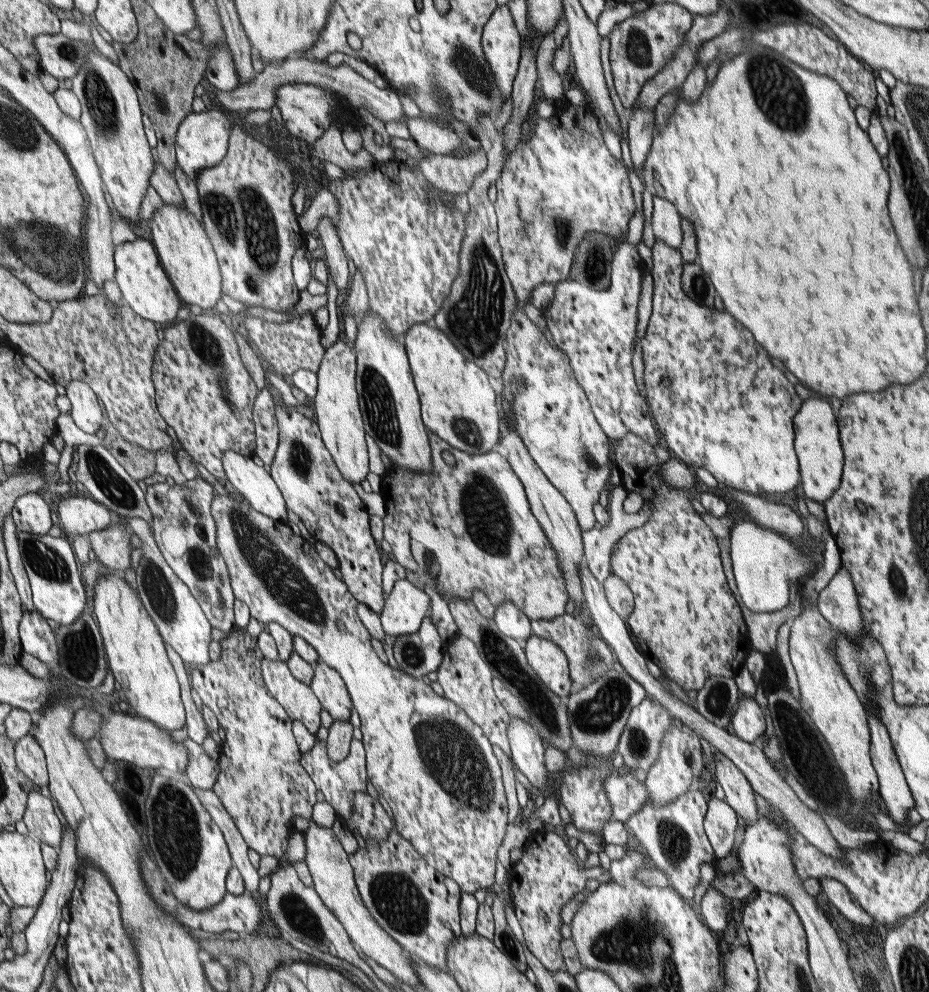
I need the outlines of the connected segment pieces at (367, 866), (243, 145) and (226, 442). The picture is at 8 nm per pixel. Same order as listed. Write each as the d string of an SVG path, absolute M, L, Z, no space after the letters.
M395 830L385 842L373 842L365 850L349 854L361 902L381 926L411 958L445 970L445 948L461 936L461 896L457 884L433 868L409 840Z
M233 124L233 132L229 134L229 148L227 148L227 154L225 158L217 164L217 166L211 166L209 170L201 170L199 176L197 176L197 192L199 192L199 202L201 202L201 214L203 214L203 228L205 228L205 234L211 242L211 248L215 252L215 258L217 258L217 264L219 264L219 274L221 274L221 294L223 296L229 296L231 300L237 300L241 304L245 304L247 308L249 306L263 306L263 308L271 308L271 310L277 310L277 312L283 312L287 306L295 306L299 302L299 292L297 292L297 284L293 280L293 270L291 270L291 264L293 264L293 258L295 258L295 252L301 248L303 244L303 232L301 228L297 226L297 220L295 220L295 214L293 214L293 208L291 208L291 194L295 190L295 184L293 184L293 170L289 168L289 164L285 160L281 160L279 156L275 156L269 148L265 148L261 142L253 140L249 134L243 132L243 128L235 126Z
M189 312L187 320L177 320L175 324L163 330L161 346L157 346L153 354L153 386L155 386L155 402L161 418L173 428L175 438L179 444L191 454L193 462L201 464L215 480L225 482L225 470L221 462L221 454L225 450L235 450L241 456L251 458L255 450L255 412L253 412L253 398L257 394L257 384L251 380L249 372L245 370L239 346L233 342L233 334L217 314L201 312L193 316Z

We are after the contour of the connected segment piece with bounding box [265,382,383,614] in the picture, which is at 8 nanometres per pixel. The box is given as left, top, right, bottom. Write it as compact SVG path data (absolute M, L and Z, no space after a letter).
M267 382L267 392L273 404L275 422L279 428L279 442L275 450L275 458L271 462L271 478L281 490L287 508L299 516L307 532L315 542L331 548L339 560L341 578L347 582L349 592L359 604L369 606L373 612L381 612L383 592L381 592L381 560L379 552L373 544L367 526L367 512L361 504L359 496L353 492L349 480L341 476L337 470L333 456L325 448L321 440L321 430L317 422L301 416L291 406L283 404L277 388Z

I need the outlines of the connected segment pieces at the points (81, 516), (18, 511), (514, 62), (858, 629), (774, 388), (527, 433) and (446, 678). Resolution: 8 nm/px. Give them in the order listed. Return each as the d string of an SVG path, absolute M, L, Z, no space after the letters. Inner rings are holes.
M67 498L59 502L57 510L59 522L65 530L65 534L89 534L95 530L105 530L111 522L109 510L89 498Z
M27 492L15 500L11 508L11 518L15 528L21 532L47 534L51 526L49 508L41 500L41 496L37 496L37 492Z
M497 6L483 26L481 50L503 102L511 96L513 78L521 60L521 46L521 36L513 24L513 10L509 6Z
M839 570L827 586L815 594L815 610L833 626L833 630L841 630L855 642L853 638L863 632L863 618L857 606L857 594L853 590L853 582L847 570Z
M657 240L653 244L651 250L651 270L649 270L649 276L651 276L651 286L653 286L653 292L651 292L651 316L649 316L649 322L647 322L647 328L645 328L645 336L643 340L637 340L639 342L639 348L641 348L641 358L643 358L643 390L645 390L645 402L649 406L649 414L655 422L655 430L657 430L657 436L659 436L659 442L661 446L679 462L687 464L687 468L705 468L715 480L719 486L731 486L735 488L737 492L747 492L747 494L753 494L753 496L763 496L763 494L771 494L771 492L787 492L787 490L793 490L799 482L799 462L797 462L797 454L793 450L793 436L795 436L795 430L793 430L793 416L799 412L803 400L799 400L797 392L795 392L795 386L789 384L785 380L785 376L781 374L781 370L777 370L765 350L755 342L753 334L749 330L745 330L731 314L727 314L725 310L715 310L715 308L707 308L707 306L701 306L697 304L695 300L687 298L683 292L681 292L681 254L679 250L667 246L665 242ZM663 380L669 380L669 386L663 384Z
M519 308L509 318L509 328L505 332L505 366L501 372L499 406L503 412L501 424L521 438L539 470L565 496L581 532L591 530L595 522L593 504L611 470L613 440L605 436L591 412L567 354L553 348L543 338L543 332Z
M459 632L451 640L445 640L443 662L435 672L437 672L437 682L443 688L445 698L453 700L461 710L465 710L465 714L483 730L483 734L487 736L491 746L497 746L505 756L509 756L509 746L507 746L507 738L505 738L509 716L501 708L497 698L493 696L493 690L491 690L491 676L493 674L487 668L487 664L483 662L483 658L479 656L475 644Z

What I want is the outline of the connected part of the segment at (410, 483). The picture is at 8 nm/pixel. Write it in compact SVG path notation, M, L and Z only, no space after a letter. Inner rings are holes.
M437 434L429 436L429 446L433 460L429 472L389 464L381 474L381 496L385 500L385 516L381 518L383 540L391 548L393 562L399 562L405 570L417 572L421 576L421 566L417 566L411 556L411 542L419 542L423 550L429 550L431 564L437 564L437 576L433 576L431 586L429 578L423 578L423 584L431 594L437 594L445 602L469 602L473 592L481 590L495 608L503 602L513 602L529 620L553 620L565 614L563 608L569 600L557 556L549 548L539 522L531 514L525 488L517 474L511 470L509 460L499 456L495 450L475 456L465 454L449 446ZM445 452L453 458L453 464L443 460Z

